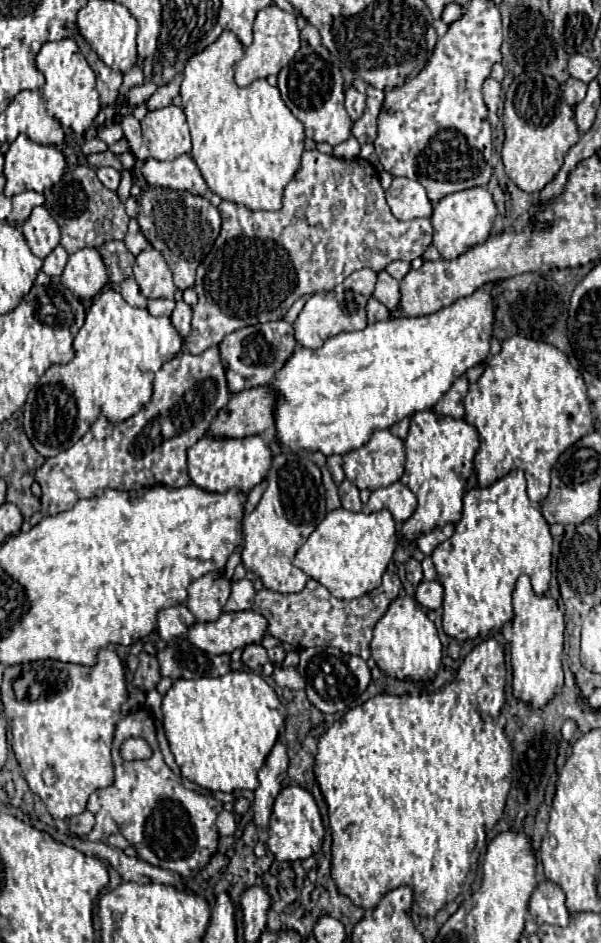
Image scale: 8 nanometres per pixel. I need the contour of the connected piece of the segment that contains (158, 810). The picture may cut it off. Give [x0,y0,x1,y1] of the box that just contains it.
[88,707,222,879]

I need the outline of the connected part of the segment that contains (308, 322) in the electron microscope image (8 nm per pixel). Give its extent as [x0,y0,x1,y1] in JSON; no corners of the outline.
[294,291,366,349]

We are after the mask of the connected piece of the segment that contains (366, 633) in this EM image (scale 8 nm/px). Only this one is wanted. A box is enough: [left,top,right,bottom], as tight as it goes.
[254,571,402,659]

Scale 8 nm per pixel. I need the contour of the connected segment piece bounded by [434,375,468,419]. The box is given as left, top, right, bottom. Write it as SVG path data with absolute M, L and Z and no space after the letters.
M462 375L462 381L454 381L452 387L446 391L446 395L434 405L434 413L438 415L448 415L454 419L464 417L464 395L468 391L468 379Z

